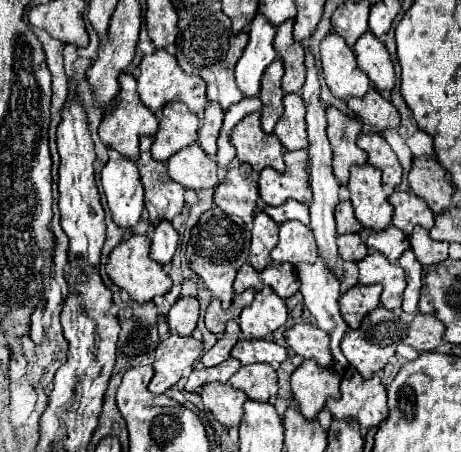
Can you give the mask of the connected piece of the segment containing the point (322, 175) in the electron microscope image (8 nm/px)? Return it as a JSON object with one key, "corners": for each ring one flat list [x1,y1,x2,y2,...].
{"corners":[[306,51,306,83,302,87,302,99,308,107,306,113,306,125,308,125,308,139,310,139,310,161,308,161,308,173,310,173,310,185,314,191,314,199,310,203,310,229,314,231,316,243,318,243,318,253,326,259,326,263,338,273,340,259,338,259,338,247,336,247,336,221,334,221,334,211,336,205,340,203,340,189,342,183,336,179,334,169,332,169,332,147,326,135,326,117,324,117,324,105,320,103,320,85,318,85,318,75,316,75,316,65,314,65,314,57,310,55,310,51]]}

